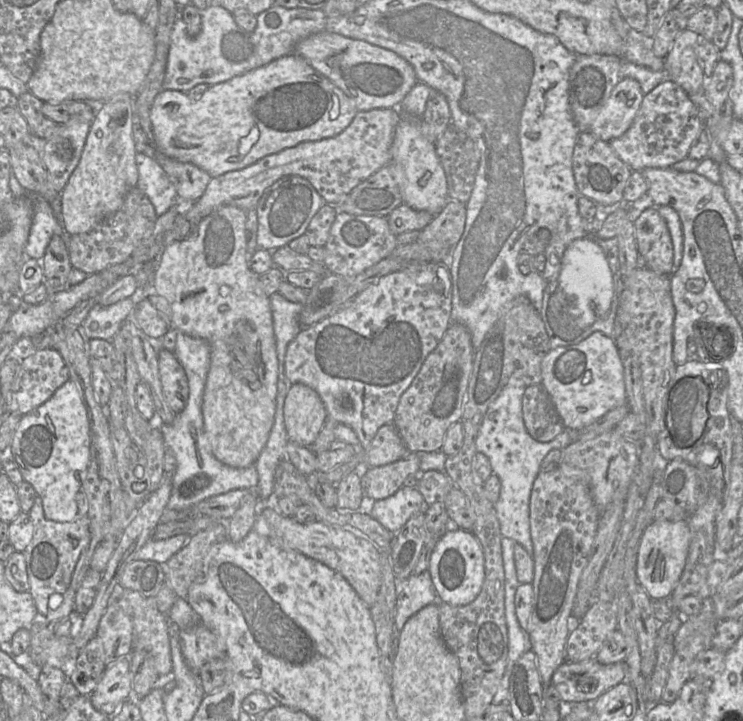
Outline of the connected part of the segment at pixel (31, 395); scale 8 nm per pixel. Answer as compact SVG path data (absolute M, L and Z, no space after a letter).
M37 349L21 360L12 383L11 401L5 404L4 411L9 414L28 414L45 403L69 379L69 369L56 349Z

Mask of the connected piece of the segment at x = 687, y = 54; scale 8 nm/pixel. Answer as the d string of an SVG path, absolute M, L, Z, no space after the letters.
M685 29L674 40L664 58L664 71L667 78L678 84L688 95L703 92L704 86L720 60L720 50L711 40Z

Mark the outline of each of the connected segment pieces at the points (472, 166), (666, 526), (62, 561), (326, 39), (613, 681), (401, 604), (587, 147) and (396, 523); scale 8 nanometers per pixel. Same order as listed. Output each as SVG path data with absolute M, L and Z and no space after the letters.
M450 123L435 142L445 171L448 198L464 204L471 196L480 152L476 143Z
M686 519L654 520L645 529L637 557L637 578L652 600L668 599L683 572L690 544L690 529Z
M83 490L76 494L76 501L78 511L75 518L70 522L57 522L47 519L44 514L42 499L37 494L29 511L34 525L34 534L23 553L26 560L29 592L32 595L37 611L44 616L49 611L49 597L54 593L63 594L68 588L80 555L90 541L88 501Z
M321 32L301 40L295 54L340 88L355 104L358 112L379 108L397 108L418 82L413 67L396 53L363 40Z
M595 657L580 661L565 661L552 676L552 685L562 702L594 702L601 694L625 679L623 661L601 664Z
M428 569L419 575L411 575L407 580L401 581L401 584L402 591L398 594L396 603L395 625L397 634L410 617L422 608L439 602Z
M582 131L574 147L572 166L579 195L584 195L599 205L624 203L623 192L632 169L618 157L609 142L599 139L590 131Z
M401 487L393 495L376 500L369 515L396 534L415 513L425 511L427 506L417 487Z

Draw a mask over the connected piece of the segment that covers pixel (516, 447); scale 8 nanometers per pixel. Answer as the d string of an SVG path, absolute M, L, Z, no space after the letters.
M506 386L498 397L489 405L485 412L481 427L476 439L476 450L487 456L490 461L493 474L498 476L501 482L500 497L495 503L496 515L503 537L510 538L521 544L527 553L533 557L534 549L530 532L530 497L536 477L540 472L541 462L553 449L562 450L570 445L575 439L574 432L579 430L567 430L556 436L550 442L538 442L528 433L523 419L523 395L527 387Z

